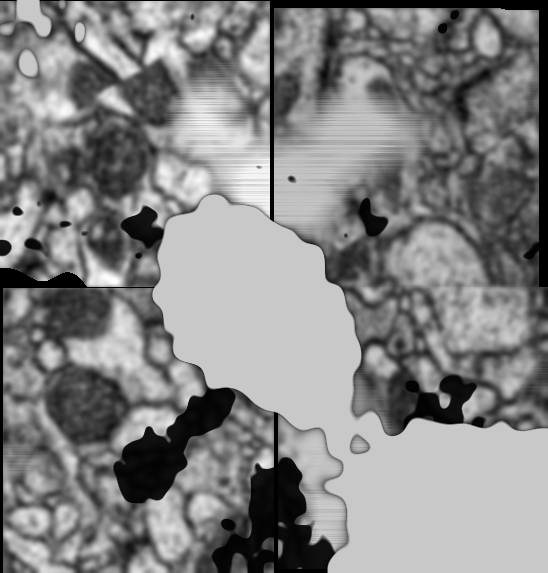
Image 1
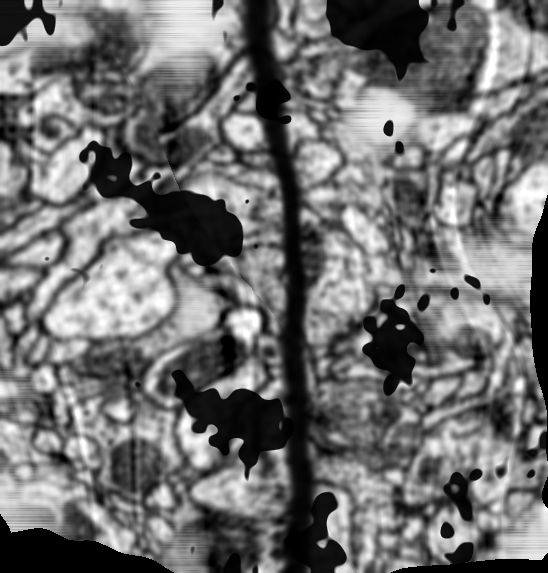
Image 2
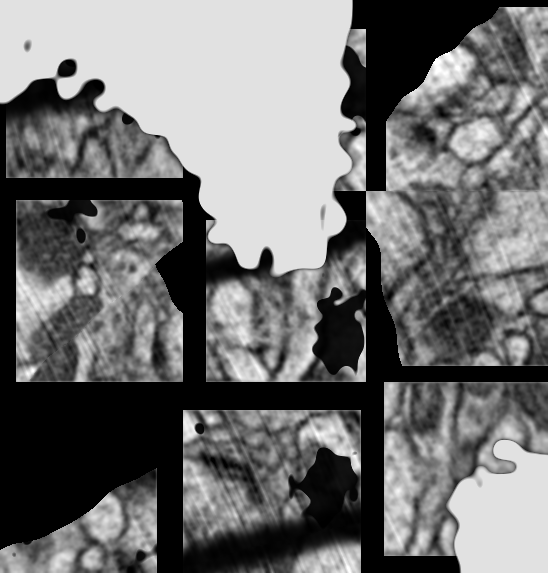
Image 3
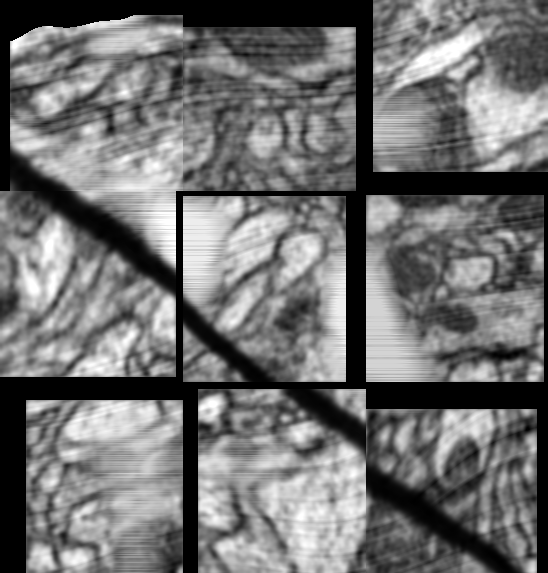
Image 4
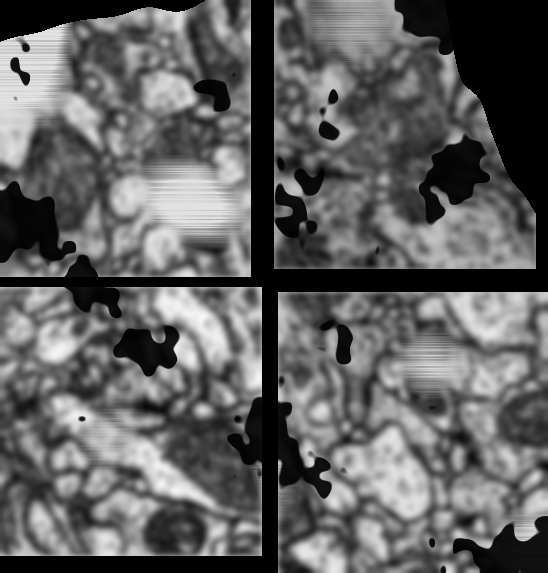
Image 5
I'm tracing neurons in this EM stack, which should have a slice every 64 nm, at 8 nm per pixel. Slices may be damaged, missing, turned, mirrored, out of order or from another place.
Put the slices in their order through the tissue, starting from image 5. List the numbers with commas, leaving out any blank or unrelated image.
5, 4, 2, 3, 1

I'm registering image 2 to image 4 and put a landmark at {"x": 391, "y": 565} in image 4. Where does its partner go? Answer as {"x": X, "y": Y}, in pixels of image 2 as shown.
{"x": 336, "y": 446}

